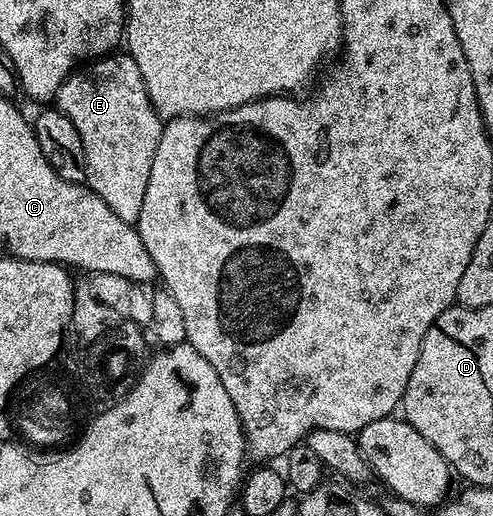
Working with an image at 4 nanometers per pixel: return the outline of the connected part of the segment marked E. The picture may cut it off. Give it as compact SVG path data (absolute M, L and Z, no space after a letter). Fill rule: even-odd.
M117 50L78 67L59 86L55 107L63 114L67 114L75 130L79 130L83 154L87 154L87 187L95 194L99 194L99 198L103 198L103 202L111 206L114 214L118 218L123 218L123 222L136 225L139 209L143 206L143 194L147 194L147 178L151 178L151 162L155 162L155 150L159 146L163 117L157 113L147 94L143 74L139 74L135 58L131 58L128 51Z

